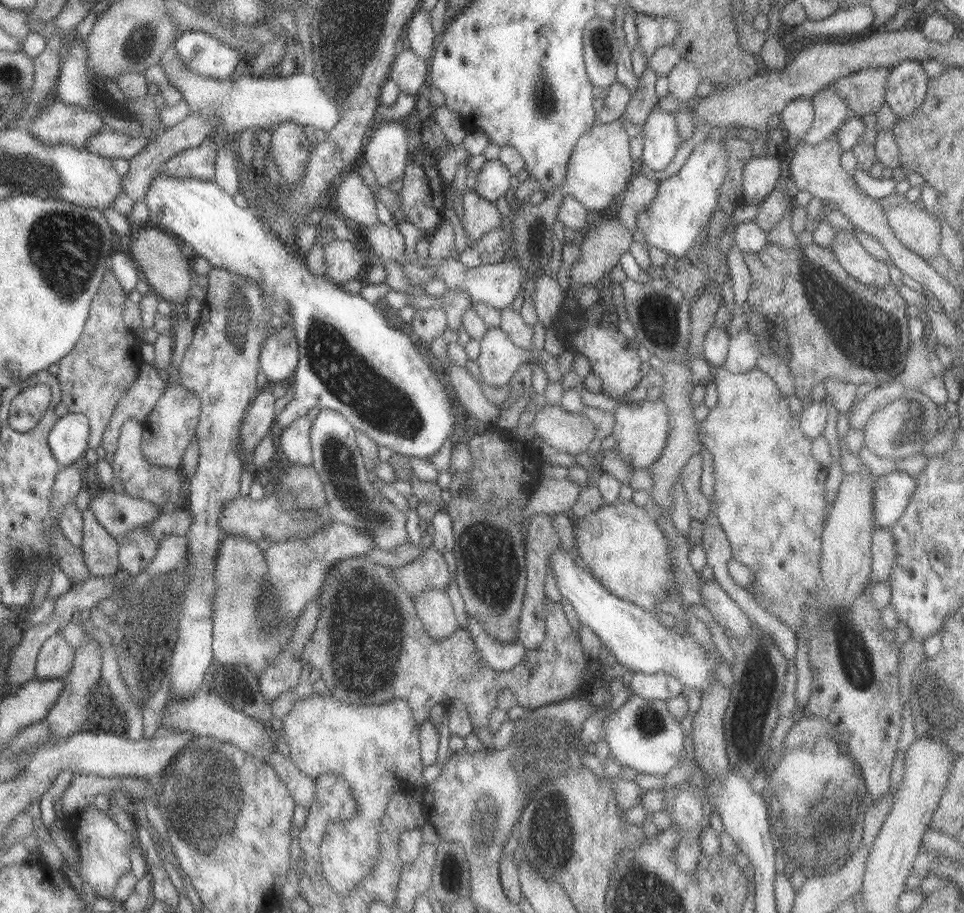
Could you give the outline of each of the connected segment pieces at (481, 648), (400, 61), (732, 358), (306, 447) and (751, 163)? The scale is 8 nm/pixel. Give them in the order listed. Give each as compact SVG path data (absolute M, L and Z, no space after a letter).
M467 617L470 637L474 641L474 647L479 651L485 661L485 666L495 672L507 672L522 661L526 648L517 642L503 644L489 636L475 619Z
M403 49L393 58L386 80L395 82L401 93L416 95L417 90L427 83L428 65L410 49Z
M746 331L731 335L728 337L728 349L722 367L729 374L751 371L760 354L761 348L758 346L755 335Z
M304 414L286 426L278 436L277 450L283 456L285 464L309 467L311 465L311 449L308 439L310 421Z
M777 155L750 158L742 170L741 204L760 203L774 190L779 172Z

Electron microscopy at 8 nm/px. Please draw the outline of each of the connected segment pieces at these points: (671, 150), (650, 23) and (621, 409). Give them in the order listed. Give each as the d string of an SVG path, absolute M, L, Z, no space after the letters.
M654 106L640 128L643 143L638 163L657 173L671 162L678 147L679 134L671 113L663 113Z
M638 13L634 14L635 31L637 32L637 47L645 61L653 55L655 49L672 45L677 34L675 19L649 17Z
M662 395L656 401L622 401L611 413L613 426L610 435L614 438L614 444L617 444L616 452L621 462L633 470L647 470L652 467L663 450L668 435L668 412L665 403L662 402Z

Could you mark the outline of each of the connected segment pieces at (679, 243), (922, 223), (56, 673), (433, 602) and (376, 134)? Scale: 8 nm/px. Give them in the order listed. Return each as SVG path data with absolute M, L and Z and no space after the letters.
M705 138L703 142L693 145L691 153L677 172L664 177L663 181L659 178L651 202L636 216L637 230L647 246L673 258L682 258L692 252L699 231L705 230L711 211L715 208L726 171L724 149L723 139L711 141Z
M899 203L883 208L885 222L893 236L907 250L913 251L926 261L937 257L940 223L930 212L916 203Z
M59 634L47 638L38 648L34 664L35 679L55 680L64 677L71 668L74 651Z
M424 589L413 597L417 619L433 640L443 640L458 629L445 589Z
M392 121L373 127L367 135L360 157L363 163L369 167L376 184L387 187L389 182L398 180L403 176L407 162L406 122Z

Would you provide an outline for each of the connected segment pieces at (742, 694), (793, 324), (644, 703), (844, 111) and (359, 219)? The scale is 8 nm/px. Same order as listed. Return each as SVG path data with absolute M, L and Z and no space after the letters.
M751 623L749 632L742 638L727 639L733 653L733 664L730 666L734 681L731 686L731 702L757 706L727 706L722 723L725 735L725 748L728 764L732 772L742 776L748 783L754 774L761 770L765 761L765 752L769 748L769 736L777 722L777 702L785 684L787 662L773 645L769 635L755 623Z
M767 242L761 250L754 253L743 252L742 257L746 267L749 269L751 279L751 285L747 290L746 303L753 311L762 312L762 315L774 326L775 332L779 333L781 330L786 332L786 343L789 347L787 366L794 378L794 395L799 399L803 409L811 402L810 396L813 385L823 382L826 378L848 382L861 389L867 389L888 383L900 374L904 361L906 360L906 350L908 349L908 322L907 315L904 313L907 305L899 295L897 288L894 287L891 282L877 288L856 282L854 278L851 278L841 268L841 265L835 260L836 256L830 250L825 250L816 244L807 243L804 245L799 242L797 246L789 248L788 250L786 247L786 250L782 250L777 245Z
M631 694L604 720L600 738L606 742L608 755L615 759L620 768L631 768L639 774L650 774L661 779L673 766L685 760L684 736L679 722L667 712L664 701L643 700Z
M830 86L817 91L811 98L813 116L811 125L802 137L803 144L815 145L835 133L844 120L851 116L848 106L837 96Z
M357 171L342 174L335 189L338 216L357 222L362 229L378 224L375 215L376 199Z

